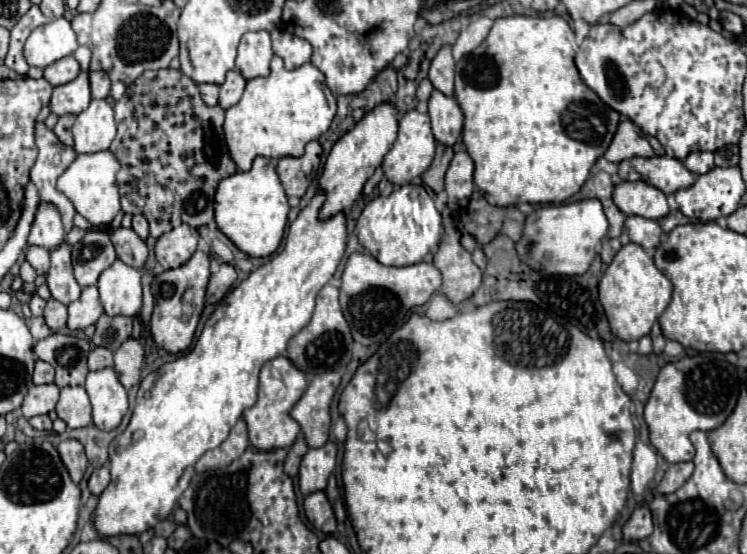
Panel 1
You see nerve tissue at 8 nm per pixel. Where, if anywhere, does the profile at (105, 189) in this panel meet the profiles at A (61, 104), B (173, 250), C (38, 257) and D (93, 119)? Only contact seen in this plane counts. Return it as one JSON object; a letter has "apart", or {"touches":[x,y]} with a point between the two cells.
{"A":"apart","B":"apart","C":"apart","D":{"touches":[93,152]}}

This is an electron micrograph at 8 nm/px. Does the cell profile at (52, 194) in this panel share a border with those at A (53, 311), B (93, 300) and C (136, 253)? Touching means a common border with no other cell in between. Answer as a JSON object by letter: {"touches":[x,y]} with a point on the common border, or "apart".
{"A":"apart","B":"apart","C":"apart"}

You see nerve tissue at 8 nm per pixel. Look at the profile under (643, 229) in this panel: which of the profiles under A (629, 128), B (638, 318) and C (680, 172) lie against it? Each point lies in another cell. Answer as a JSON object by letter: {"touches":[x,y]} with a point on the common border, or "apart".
{"A":"apart","B":{"touches":[640,245]},"C":"apart"}

